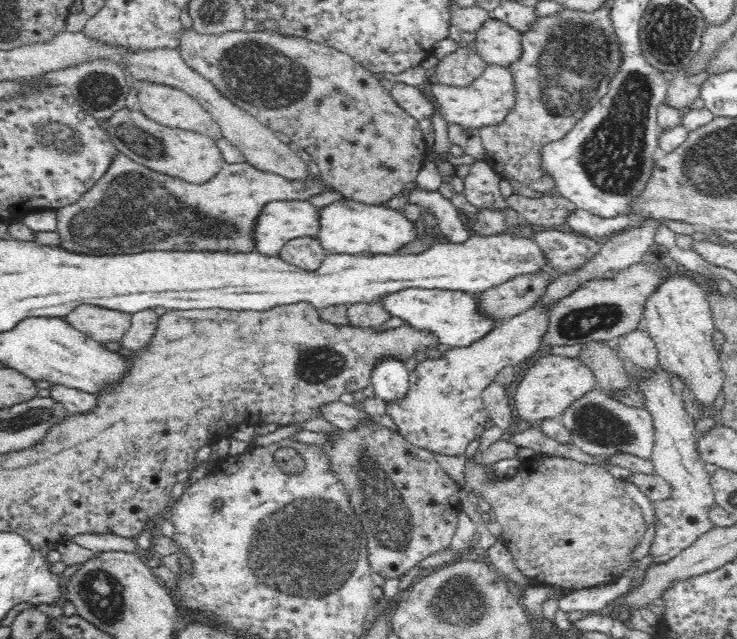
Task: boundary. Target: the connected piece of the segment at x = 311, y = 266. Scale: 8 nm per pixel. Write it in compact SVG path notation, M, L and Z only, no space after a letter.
M300 237L288 241L278 256L298 268L315 271L320 268L326 250L317 237Z

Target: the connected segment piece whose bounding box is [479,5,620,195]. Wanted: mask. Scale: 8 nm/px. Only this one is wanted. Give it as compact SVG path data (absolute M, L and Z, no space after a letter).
M602 5L592 14L563 10L557 17L540 17L530 32L521 34L521 41L522 56L508 68L516 81L516 101L501 123L479 129L480 142L485 150L483 159L502 180L517 180L542 195L558 194L555 180L542 168L541 148L564 138L576 121L609 90L611 78L620 66L620 49L616 44L611 12Z

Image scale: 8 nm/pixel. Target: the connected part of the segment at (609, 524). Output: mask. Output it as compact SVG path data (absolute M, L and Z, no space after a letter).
M535 456L523 462L514 478L500 479L487 476L487 466L467 459L464 486L472 489L494 510L500 523L502 542L508 547L515 566L533 583L545 583L557 588L574 590L610 585L637 564L628 560L632 550L644 536L647 526L638 504L627 495L627 481L615 478L602 465L582 464L572 458Z

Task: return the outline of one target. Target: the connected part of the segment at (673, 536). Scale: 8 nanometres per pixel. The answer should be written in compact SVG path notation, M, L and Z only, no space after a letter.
M658 366L655 372L648 372L646 377L631 381L631 384L646 398L646 409L652 415L656 428L650 459L653 470L671 488L668 499L654 504L654 538L649 550L654 559L653 567L672 562L677 554L716 527L709 517L710 510L717 505L716 495L708 472L703 468L693 417L684 408L684 381Z

